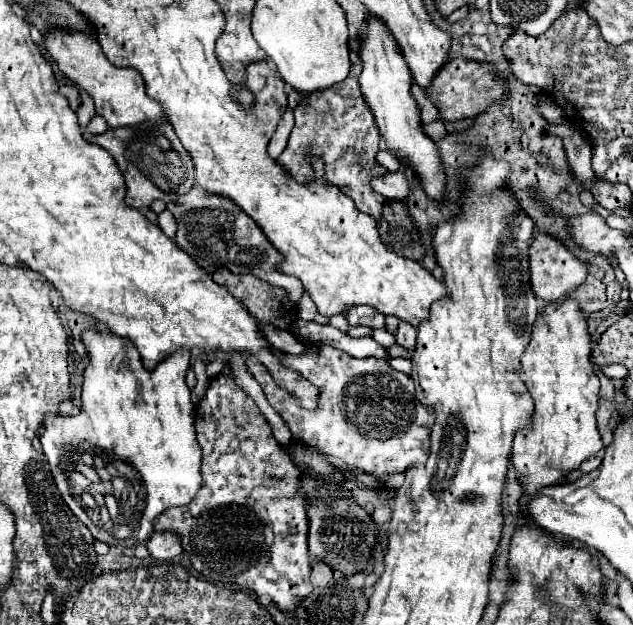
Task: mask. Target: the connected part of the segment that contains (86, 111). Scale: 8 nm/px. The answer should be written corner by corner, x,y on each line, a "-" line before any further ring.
79,91
79,93
81,93
81,105
77,109
77,119
79,119
79,125
85,129
91,117
95,115
95,109
93,109
93,99
85,91

